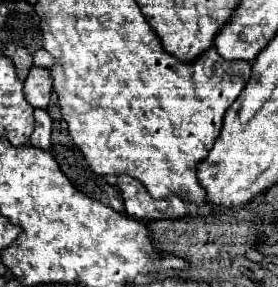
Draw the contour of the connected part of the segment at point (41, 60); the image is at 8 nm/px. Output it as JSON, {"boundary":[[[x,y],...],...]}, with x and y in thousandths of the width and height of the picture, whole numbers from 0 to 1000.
{"boundary":[[[144,167],[129,188],[122,188],[122,223],[129,230],[151,230],[151,237],[187,237],[201,216],[194,216],[194,195],[180,181],[165,181],[158,167]]]}

